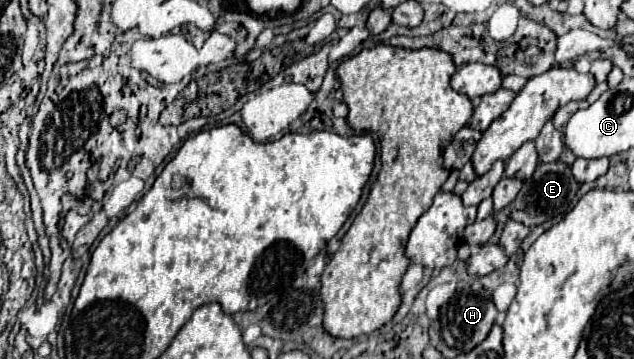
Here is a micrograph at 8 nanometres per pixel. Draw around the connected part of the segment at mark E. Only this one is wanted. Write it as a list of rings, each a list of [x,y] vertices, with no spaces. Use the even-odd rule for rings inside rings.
[[[560,160],[548,162],[548,164],[542,162],[542,164],[538,164],[536,172],[528,180],[524,180],[522,190],[518,192],[518,196],[510,204],[510,208],[512,208],[510,218],[514,218],[530,228],[544,224],[544,222],[550,222],[550,220],[560,220],[572,208],[572,202],[574,202],[578,188],[580,188],[580,184],[572,176],[572,170],[568,164],[564,164]]]

